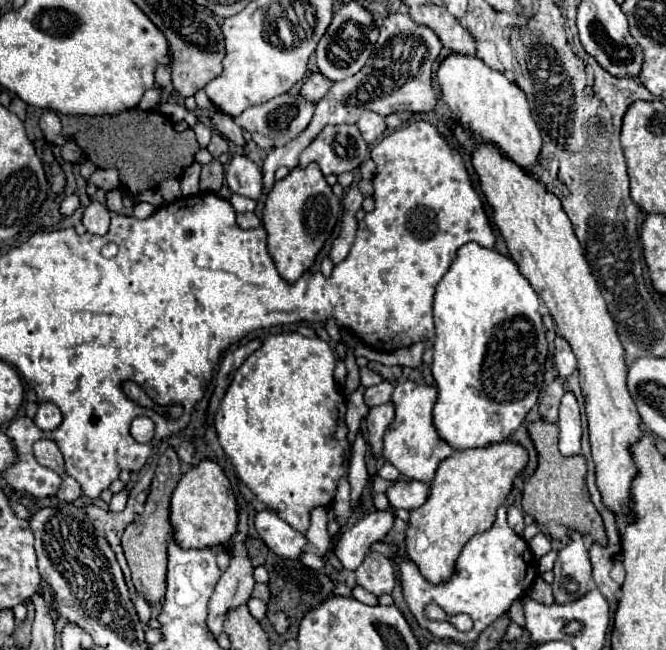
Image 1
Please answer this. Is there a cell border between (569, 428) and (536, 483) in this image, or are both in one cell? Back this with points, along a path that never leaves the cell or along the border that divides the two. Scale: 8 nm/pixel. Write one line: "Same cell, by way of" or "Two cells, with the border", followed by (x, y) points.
Two cells, with the border (557, 423), (559, 427), (558, 447), (560, 453), (562, 453), (562, 455), (565, 455), (566, 457), (580, 454)

